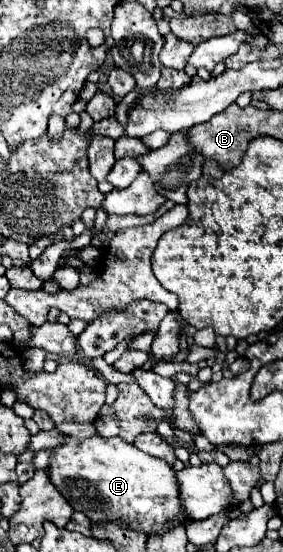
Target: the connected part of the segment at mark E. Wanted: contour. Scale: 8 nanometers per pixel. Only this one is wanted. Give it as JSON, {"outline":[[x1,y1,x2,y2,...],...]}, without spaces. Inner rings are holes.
{"outline":[[63,436,63,444,51,448,47,474,63,498,89,516,91,522,127,522,143,534,165,534,175,522,185,522,179,508,177,478,165,460,153,458,123,438,79,440]]}

